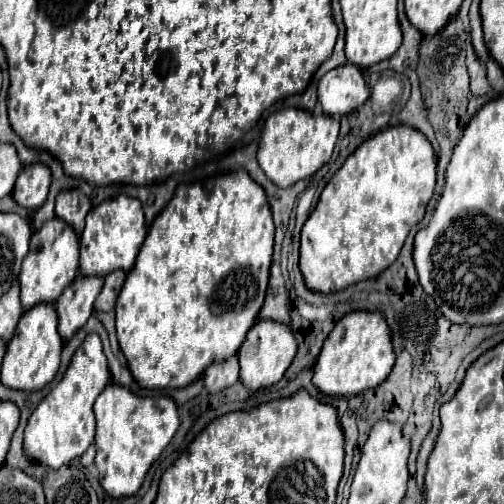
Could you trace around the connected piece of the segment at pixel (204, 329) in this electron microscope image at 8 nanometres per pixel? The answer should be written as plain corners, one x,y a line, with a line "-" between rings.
246,169
194,185
178,185
172,201
154,219
142,243
138,263
134,271
128,273
116,301
120,349
140,387
186,387
196,381
210,363
226,361
236,355
264,303
272,245
274,223
266,193

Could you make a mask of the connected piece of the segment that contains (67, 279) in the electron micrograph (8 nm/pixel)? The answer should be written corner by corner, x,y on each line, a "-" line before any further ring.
54,217
42,225
42,229
34,231
30,239
30,253
26,255
20,271
20,301
24,311
32,309
38,303
54,303
58,295
72,283
78,273
78,257
80,245
76,231
62,219

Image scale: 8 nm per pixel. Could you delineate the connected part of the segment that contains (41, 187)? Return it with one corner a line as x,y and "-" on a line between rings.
42,163
22,167
16,185
12,189
12,197
18,205
26,209
38,209
48,195
50,189
50,169

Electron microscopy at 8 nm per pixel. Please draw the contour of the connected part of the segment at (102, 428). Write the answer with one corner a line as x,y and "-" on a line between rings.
108,385
94,403
96,413
96,467
100,473
100,485
114,497
130,497
140,487
166,445
172,441
180,419
176,403
170,397
150,399
130,393
122,385

